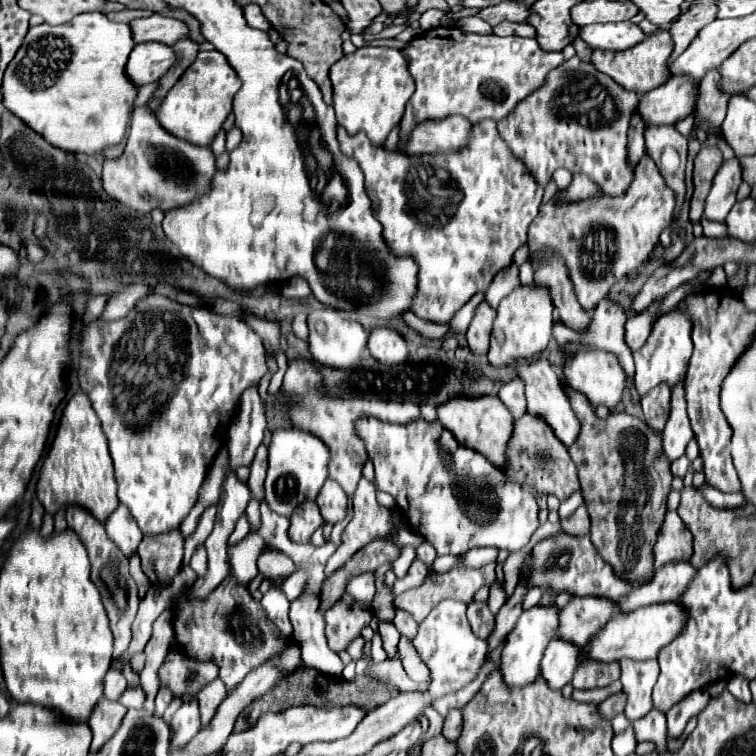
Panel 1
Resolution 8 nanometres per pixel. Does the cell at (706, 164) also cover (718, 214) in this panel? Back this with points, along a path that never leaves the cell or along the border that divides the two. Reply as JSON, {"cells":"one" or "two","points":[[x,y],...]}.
{"cells":"two","points":[[703,215],[705,200],[711,191],[713,178],[715,178],[715,174],[717,174],[724,161]]}

